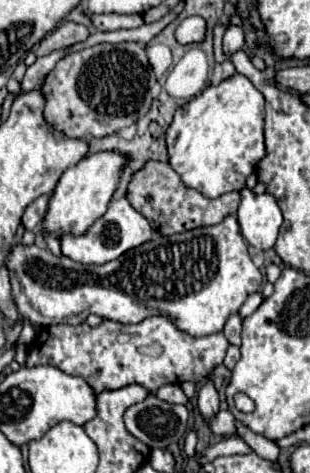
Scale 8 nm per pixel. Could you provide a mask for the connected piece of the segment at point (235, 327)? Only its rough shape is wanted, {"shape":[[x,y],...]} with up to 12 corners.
{"shape":[[239,314],[227,320],[223,334],[229,344],[241,344]]}

